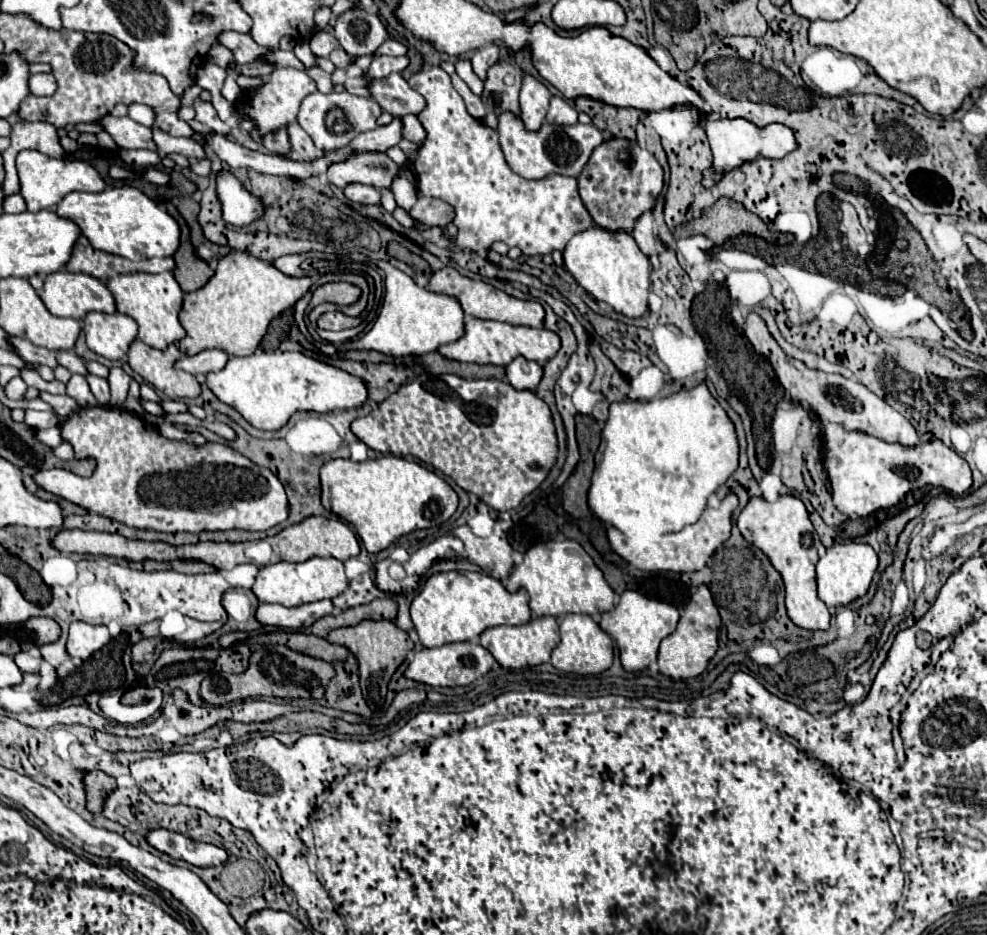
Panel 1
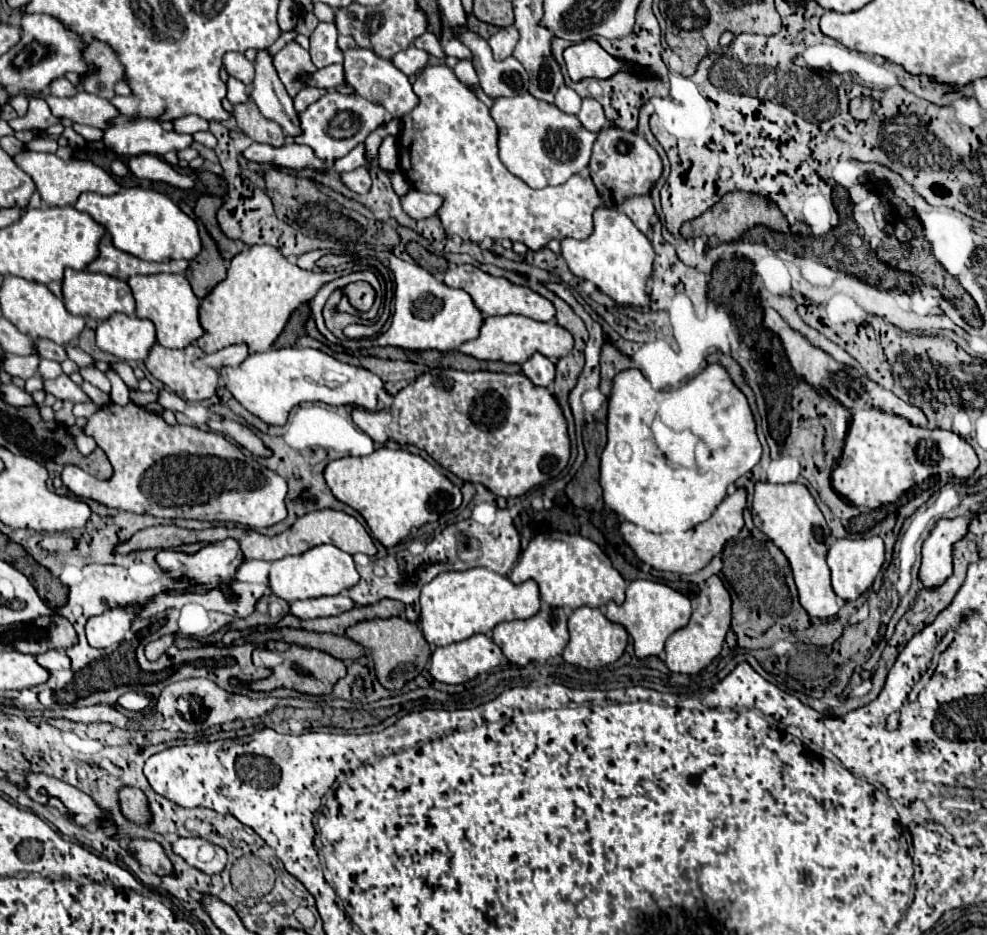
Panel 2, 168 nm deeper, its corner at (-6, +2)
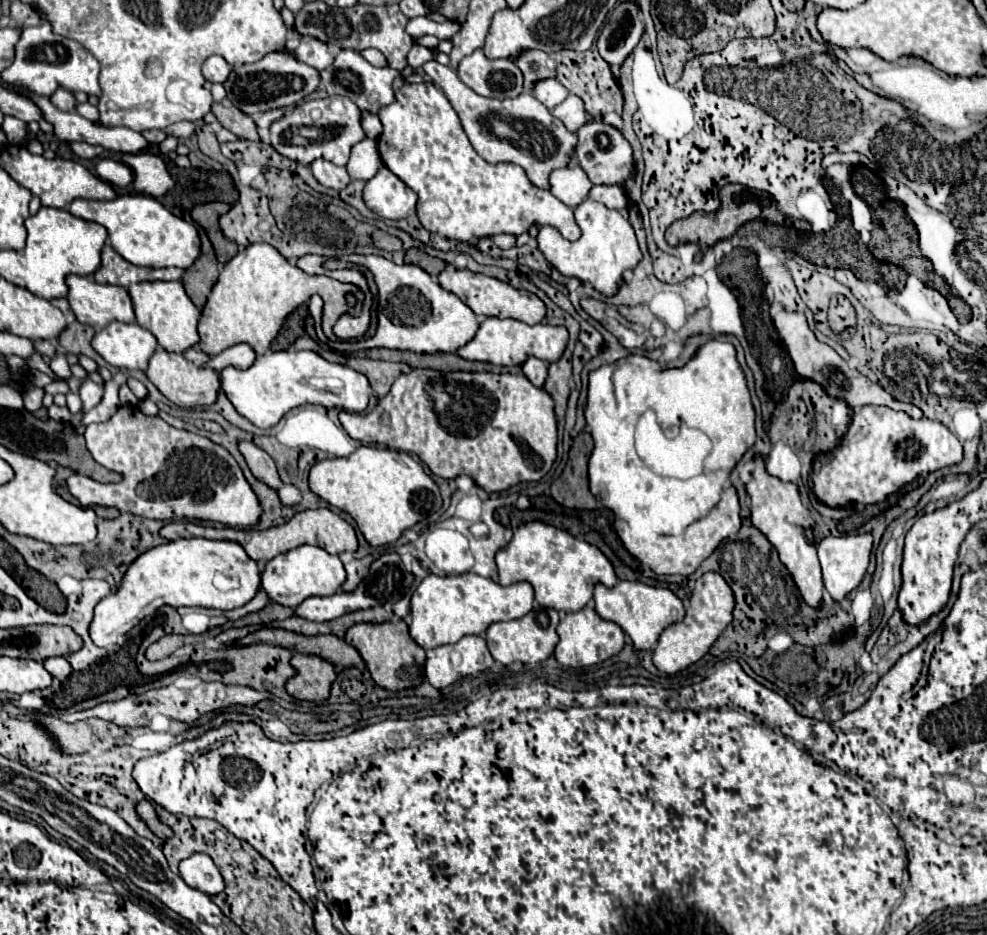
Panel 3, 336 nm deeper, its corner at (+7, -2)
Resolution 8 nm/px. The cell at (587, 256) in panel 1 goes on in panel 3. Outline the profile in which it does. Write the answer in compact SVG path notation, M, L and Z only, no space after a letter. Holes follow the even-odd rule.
M586 198L580 206L574 208L574 218L582 232L576 242L562 238L562 234L552 226L542 226L536 236L538 250L564 276L576 276L582 282L590 282L598 292L612 296L622 280L622 274L626 270L632 270L642 258L634 228L628 218L622 216L622 212L606 208L604 204L594 202L590 198Z

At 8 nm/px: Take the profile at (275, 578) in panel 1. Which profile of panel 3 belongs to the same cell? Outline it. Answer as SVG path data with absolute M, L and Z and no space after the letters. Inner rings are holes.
M310 544L274 556L272 560L268 560L262 572L262 588L266 590L266 594L274 602L290 608L296 608L300 602L304 602L310 596L332 596L334 592L340 590L344 580L346 580L346 572L340 558L328 554L324 548Z

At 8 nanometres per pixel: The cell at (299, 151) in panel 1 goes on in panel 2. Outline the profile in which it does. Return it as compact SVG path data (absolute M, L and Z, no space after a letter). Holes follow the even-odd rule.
M257 50L251 98L261 110L261 114L269 120L275 120L289 138L301 136L299 114L293 110L293 100L289 98L283 82L277 76L269 50Z

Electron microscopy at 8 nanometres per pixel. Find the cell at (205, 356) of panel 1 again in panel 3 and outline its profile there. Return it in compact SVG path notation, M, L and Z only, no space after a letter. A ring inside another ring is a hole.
M236 344L212 356L206 366L214 368L216 372L220 372L226 366L234 366L236 370L248 370L254 364L254 360L256 360L256 352L250 344Z

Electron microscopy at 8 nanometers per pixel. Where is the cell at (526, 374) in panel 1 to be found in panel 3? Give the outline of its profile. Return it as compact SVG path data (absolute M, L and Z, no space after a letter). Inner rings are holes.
M530 356L530 358L524 362L522 370L524 370L526 378L528 378L534 386L538 386L538 388L544 386L544 380L546 380L546 376L548 376L548 364L546 364L544 360L538 360L538 358Z

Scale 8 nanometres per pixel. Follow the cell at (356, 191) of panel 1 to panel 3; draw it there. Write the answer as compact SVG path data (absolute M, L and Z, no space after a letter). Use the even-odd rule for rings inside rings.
M318 158L310 164L310 170L314 174L314 178L326 186L326 188L334 188L334 190L342 190L348 186L350 182L350 176L348 176L348 170L344 166L336 166L324 158Z

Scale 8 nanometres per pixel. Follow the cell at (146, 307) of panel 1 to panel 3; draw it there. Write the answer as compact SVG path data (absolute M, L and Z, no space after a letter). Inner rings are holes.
M140 282L128 288L130 298L134 302L136 322L150 330L158 344L168 352L184 352L198 344L198 330L196 324L200 320L200 310L192 304L188 294L184 292L182 282Z

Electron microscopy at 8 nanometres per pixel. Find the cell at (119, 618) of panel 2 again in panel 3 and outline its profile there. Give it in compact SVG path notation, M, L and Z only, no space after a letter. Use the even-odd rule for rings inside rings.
M180 538L142 552L122 576L116 594L102 598L96 606L90 636L96 646L112 648L120 636L132 630L142 618L154 614L162 604L202 606L234 610L248 604L260 590L260 570L238 542Z

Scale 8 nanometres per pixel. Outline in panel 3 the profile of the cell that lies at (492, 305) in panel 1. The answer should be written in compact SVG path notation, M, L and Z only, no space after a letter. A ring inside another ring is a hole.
M446 268L444 272L440 272L438 280L440 280L442 288L446 288L448 292L454 292L462 302L466 302L474 310L476 316L482 316L482 318L490 318L490 316L514 318L514 320L526 322L530 326L542 322L544 316L546 316L546 306L536 294L526 292L526 290L518 290L518 288L510 286L508 282L502 282L498 278L492 278L492 276L476 274L476 272L470 272L470 270Z

